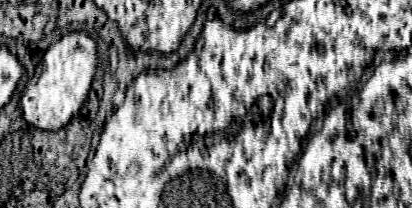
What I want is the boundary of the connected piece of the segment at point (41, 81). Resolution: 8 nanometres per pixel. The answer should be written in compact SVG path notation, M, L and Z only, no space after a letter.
M68 32L56 44L52 44L42 62L36 66L34 78L26 86L26 94L20 100L22 116L28 124L34 124L40 130L60 130L74 116L80 114L92 80L96 74L96 40L86 32Z

